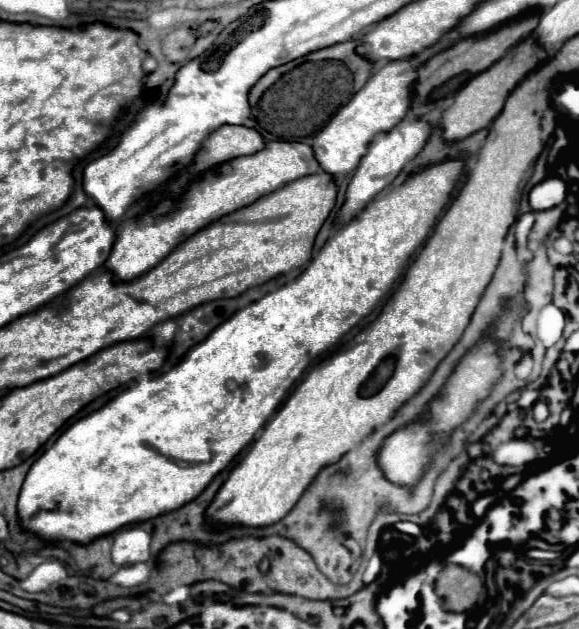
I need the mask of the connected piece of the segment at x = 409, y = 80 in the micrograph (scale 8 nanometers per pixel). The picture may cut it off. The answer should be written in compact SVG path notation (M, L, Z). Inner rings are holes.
M409 60L387 62L377 74L329 120L329 124L313 138L311 146L321 168L335 176L335 180L347 176L359 166L363 152L367 152L367 144L379 134L389 132L403 120L409 110L411 84L415 82L415 66Z

